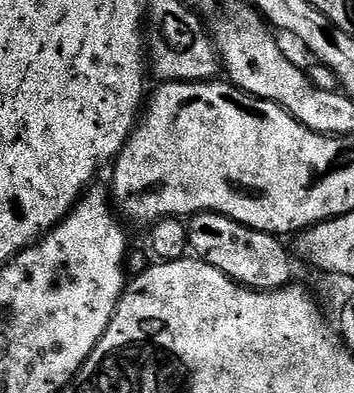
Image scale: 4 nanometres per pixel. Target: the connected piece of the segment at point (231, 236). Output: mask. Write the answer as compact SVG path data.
M196 213L189 218L189 248L199 261L216 267L233 281L246 286L247 289L269 291L284 289L290 281L290 253L281 245L279 238L272 233L261 233L241 225L219 213Z

